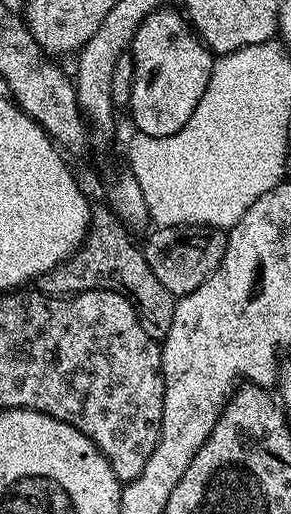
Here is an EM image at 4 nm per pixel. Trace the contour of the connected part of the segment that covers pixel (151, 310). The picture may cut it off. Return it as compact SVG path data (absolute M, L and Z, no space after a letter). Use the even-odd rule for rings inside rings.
M95 205L86 241L71 258L39 276L36 279L36 289L39 294L51 296L83 294L89 290L116 292L134 305L140 328L144 328L148 336L161 340L168 336L168 328L172 328L176 298L168 292L168 288L164 288L164 284L160 284L160 280L156 280L156 276L148 268L148 260L142 255L139 243L134 243L130 234L131 231L122 225L109 205Z

